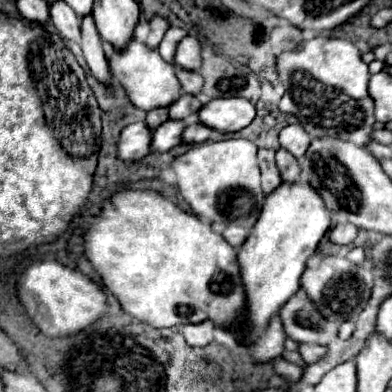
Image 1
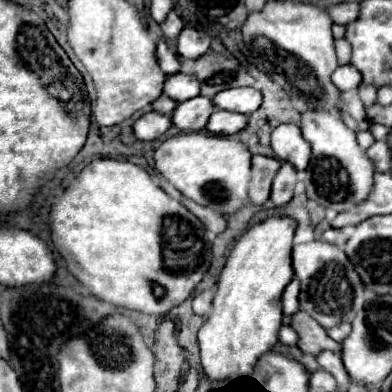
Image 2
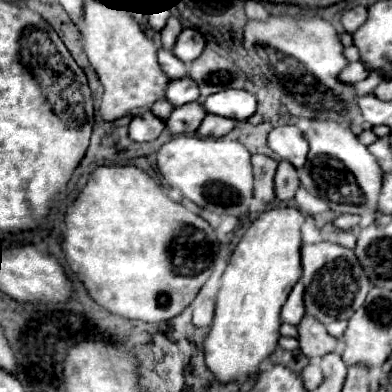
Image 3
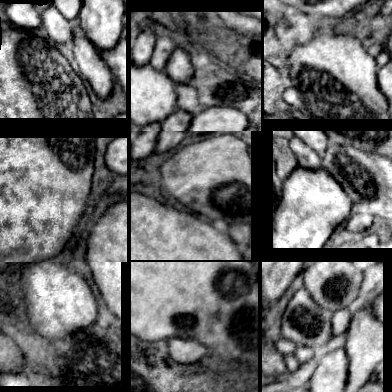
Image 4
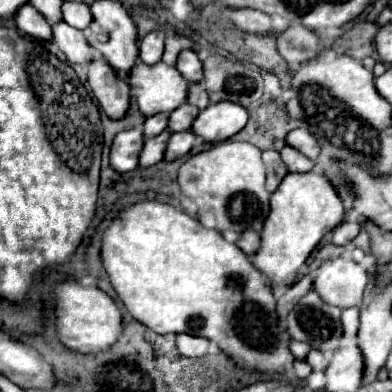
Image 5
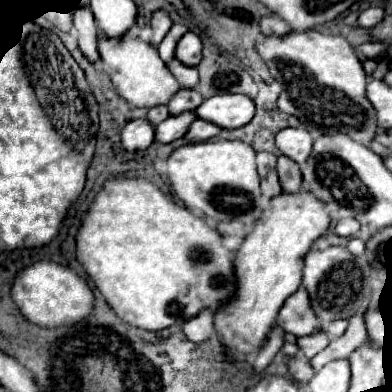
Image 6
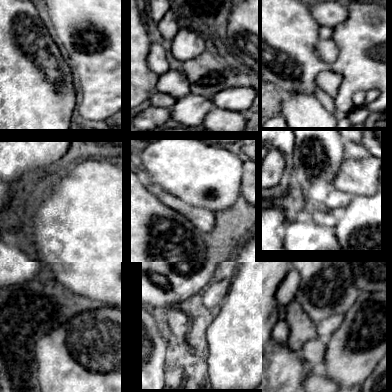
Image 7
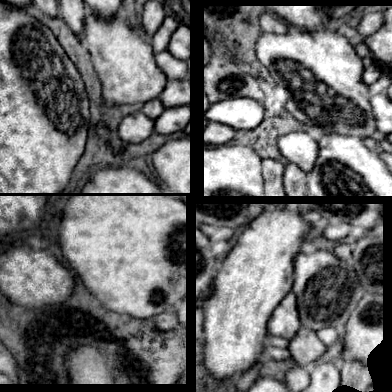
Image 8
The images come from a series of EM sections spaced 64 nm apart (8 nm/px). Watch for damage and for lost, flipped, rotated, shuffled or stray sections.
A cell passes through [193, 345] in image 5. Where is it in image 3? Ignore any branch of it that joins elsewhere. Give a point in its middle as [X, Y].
[202, 318]

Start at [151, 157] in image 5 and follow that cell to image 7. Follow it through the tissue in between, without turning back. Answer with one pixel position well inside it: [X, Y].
[189, 112]

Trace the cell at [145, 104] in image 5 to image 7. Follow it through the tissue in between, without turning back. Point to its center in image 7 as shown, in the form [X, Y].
[114, 80]

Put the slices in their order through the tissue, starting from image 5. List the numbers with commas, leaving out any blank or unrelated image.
5, 4, 1, 6, 8, 3, 2, 7

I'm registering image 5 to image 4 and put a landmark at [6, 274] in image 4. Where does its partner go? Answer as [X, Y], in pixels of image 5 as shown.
[20, 285]

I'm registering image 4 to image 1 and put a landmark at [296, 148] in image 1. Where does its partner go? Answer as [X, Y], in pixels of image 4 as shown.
[311, 143]

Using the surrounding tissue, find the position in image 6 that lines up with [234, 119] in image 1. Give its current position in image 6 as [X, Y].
[231, 120]

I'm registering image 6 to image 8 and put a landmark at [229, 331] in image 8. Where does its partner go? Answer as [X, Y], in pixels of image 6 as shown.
[238, 324]

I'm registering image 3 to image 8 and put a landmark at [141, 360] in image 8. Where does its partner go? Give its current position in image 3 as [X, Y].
[151, 369]

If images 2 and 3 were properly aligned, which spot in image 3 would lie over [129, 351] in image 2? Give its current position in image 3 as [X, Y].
[123, 351]

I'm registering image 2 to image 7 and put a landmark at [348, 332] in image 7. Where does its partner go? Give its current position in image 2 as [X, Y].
[358, 339]

